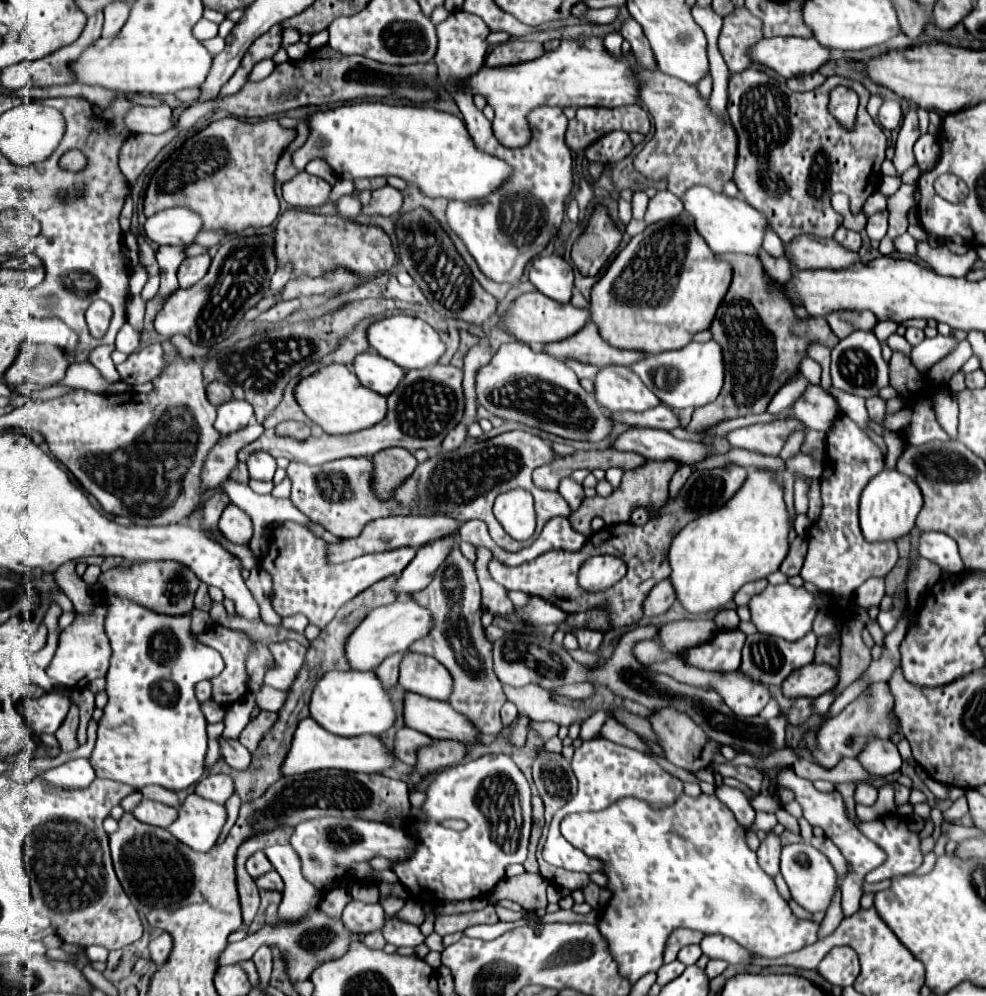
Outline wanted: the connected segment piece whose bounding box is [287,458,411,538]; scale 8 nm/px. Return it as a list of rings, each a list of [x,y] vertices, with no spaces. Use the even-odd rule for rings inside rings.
[[[339,458],[321,466],[305,466],[299,462],[291,462],[287,466],[287,476],[293,482],[291,502],[305,516],[309,516],[313,522],[321,524],[325,530],[339,538],[355,538],[371,520],[411,512],[399,506],[395,498],[389,502],[377,502],[377,498],[373,498],[369,458]]]

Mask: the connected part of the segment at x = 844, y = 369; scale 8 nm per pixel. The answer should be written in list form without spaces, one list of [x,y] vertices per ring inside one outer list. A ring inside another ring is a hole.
[[[857,330],[839,340],[839,344],[831,350],[831,378],[835,388],[847,390],[863,398],[875,396],[883,386],[889,384],[889,368],[887,362],[881,358],[879,340],[871,330]]]

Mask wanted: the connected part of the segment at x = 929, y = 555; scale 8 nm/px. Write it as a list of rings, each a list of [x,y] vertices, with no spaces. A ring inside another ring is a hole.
[[[925,532],[919,542],[919,554],[935,564],[939,564],[947,572],[963,572],[965,566],[961,562],[957,542],[943,532]]]

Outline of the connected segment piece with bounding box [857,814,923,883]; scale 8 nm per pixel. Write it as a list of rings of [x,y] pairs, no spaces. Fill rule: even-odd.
[[[889,814],[889,816],[877,818],[877,820],[873,820],[873,822],[859,822],[857,826],[859,826],[859,830],[861,830],[869,840],[873,840],[877,846],[881,846],[883,852],[887,854],[887,860],[885,860],[879,868],[875,868],[873,872],[869,872],[869,874],[866,875],[865,881],[868,883],[878,883],[887,880],[887,878],[911,874],[911,872],[915,872],[915,870],[921,866],[921,862],[923,862],[921,840],[919,840],[919,834],[909,828],[909,820],[899,818],[897,814]]]

